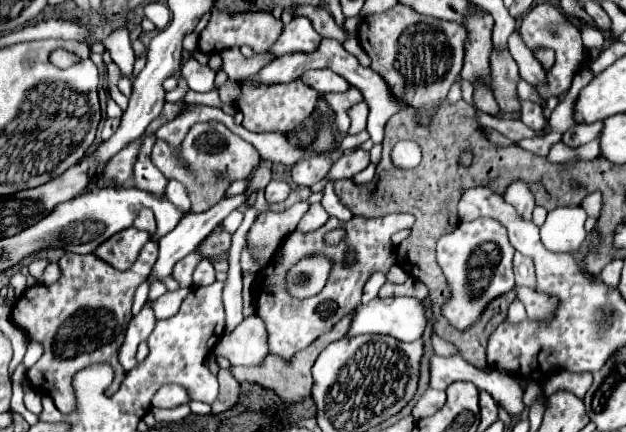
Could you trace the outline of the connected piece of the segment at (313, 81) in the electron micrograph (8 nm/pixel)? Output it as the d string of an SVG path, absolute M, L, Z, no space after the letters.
M310 69L300 79L318 93L344 93L350 89L350 83L330 69Z

